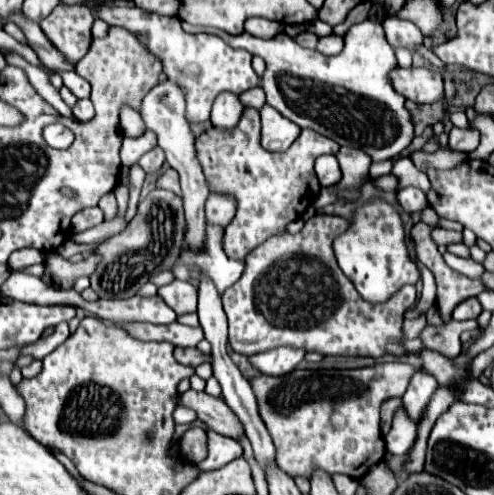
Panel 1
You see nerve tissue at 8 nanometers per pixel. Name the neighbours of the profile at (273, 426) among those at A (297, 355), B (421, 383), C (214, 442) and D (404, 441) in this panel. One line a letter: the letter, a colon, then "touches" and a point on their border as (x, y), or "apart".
A: touches (280, 374)
B: touches (409, 383)
C: apart
D: touches (385, 444)

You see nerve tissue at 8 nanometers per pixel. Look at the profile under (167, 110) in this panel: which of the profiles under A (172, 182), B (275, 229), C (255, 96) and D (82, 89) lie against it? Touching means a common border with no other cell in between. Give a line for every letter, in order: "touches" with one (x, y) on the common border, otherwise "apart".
A: touches (179, 179)
B: touches (200, 164)
C: apart
D: apart

